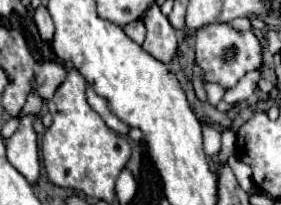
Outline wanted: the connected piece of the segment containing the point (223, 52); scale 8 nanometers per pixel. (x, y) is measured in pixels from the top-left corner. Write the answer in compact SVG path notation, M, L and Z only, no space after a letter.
M208 23L206 27L196 31L196 61L206 71L204 81L214 81L214 83L220 83L226 89L230 89L238 83L238 79L244 73L262 67L262 47L260 47L260 41L256 39L256 35L252 31L236 31L230 23Z

